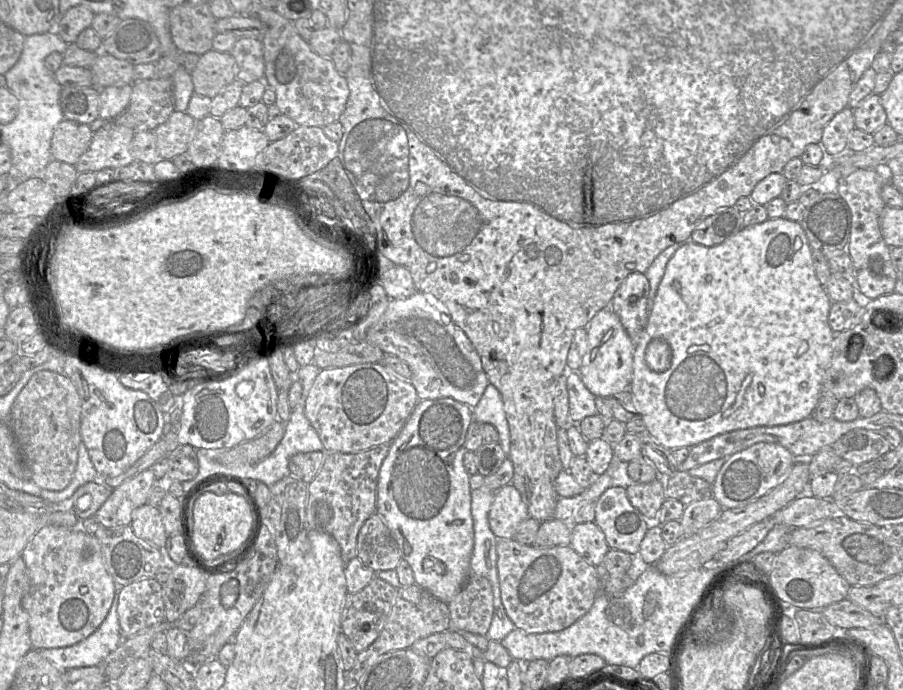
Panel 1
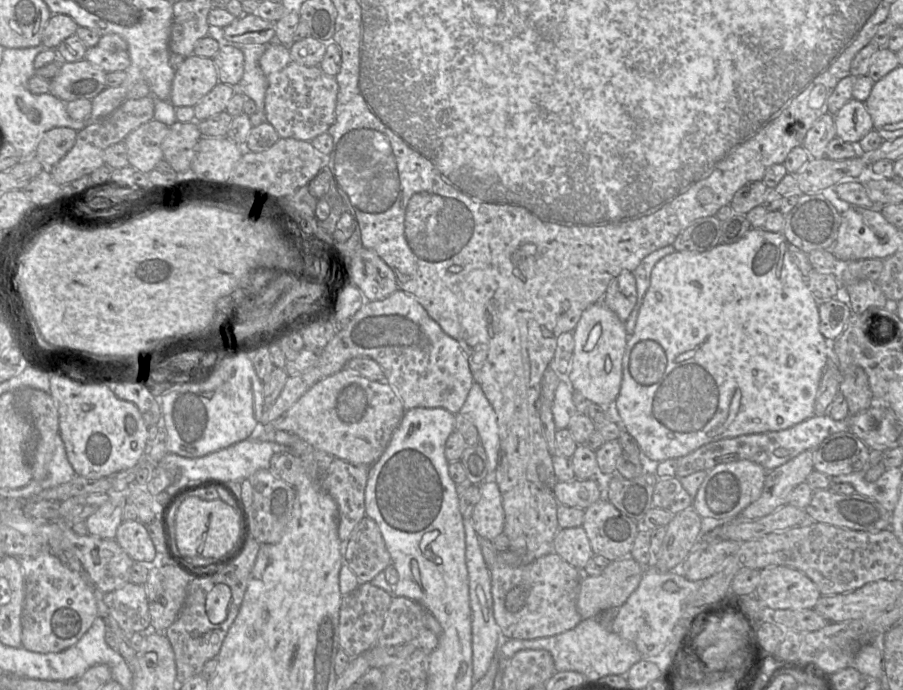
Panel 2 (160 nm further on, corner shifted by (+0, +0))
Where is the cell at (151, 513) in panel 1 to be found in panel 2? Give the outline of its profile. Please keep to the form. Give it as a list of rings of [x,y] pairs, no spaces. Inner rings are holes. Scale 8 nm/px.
[[[138,520],[123,521],[117,528],[114,539],[135,562],[151,563],[156,556],[146,525]]]

